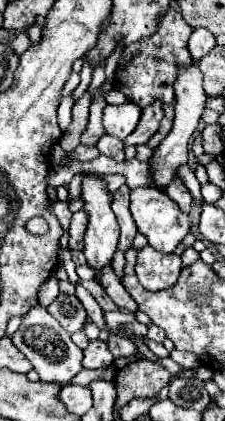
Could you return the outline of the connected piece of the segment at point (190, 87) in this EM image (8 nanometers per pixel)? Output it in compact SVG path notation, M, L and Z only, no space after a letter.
M190 63L190 65L180 65L178 67L178 79L174 85L176 91L176 117L174 117L174 127L168 133L168 137L164 139L164 143L160 143L160 147L154 151L152 155L152 169L154 169L154 185L156 187L164 187L174 179L174 171L176 167L184 165L188 161L188 143L200 123L200 115L204 111L204 103L206 103L206 93L202 87L202 71L198 69L198 63Z

